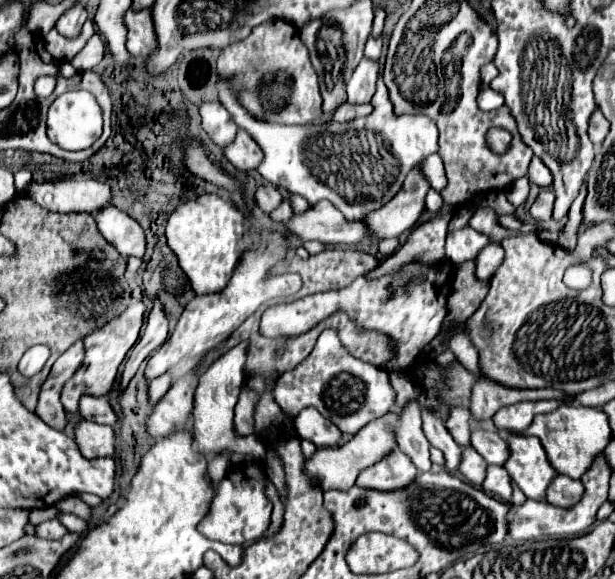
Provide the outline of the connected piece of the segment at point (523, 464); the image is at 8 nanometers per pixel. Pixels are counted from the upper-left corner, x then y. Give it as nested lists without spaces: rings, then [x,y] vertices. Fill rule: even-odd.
[[[510,433],[506,441],[510,457],[504,463],[504,469],[510,473],[514,483],[524,491],[528,499],[544,501],[544,491],[556,471],[548,463],[538,437]]]

